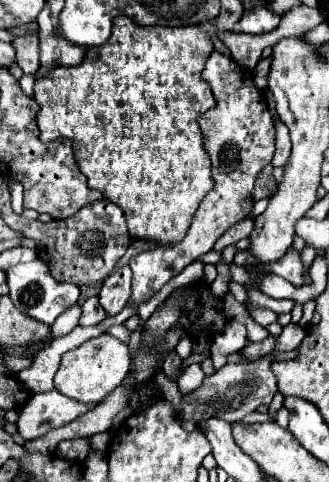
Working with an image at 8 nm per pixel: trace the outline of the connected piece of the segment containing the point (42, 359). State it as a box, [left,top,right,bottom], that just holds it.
[19,305,137,393]

